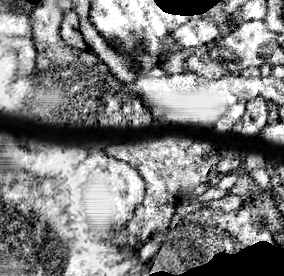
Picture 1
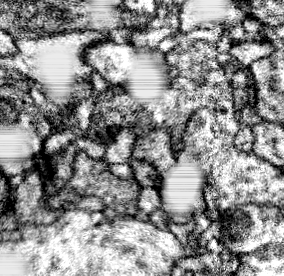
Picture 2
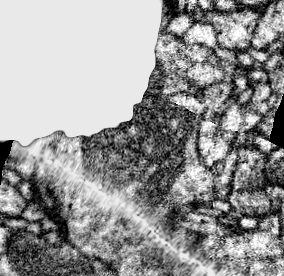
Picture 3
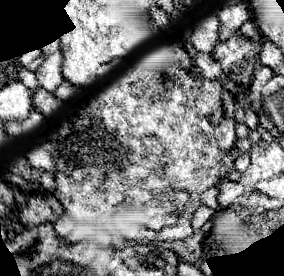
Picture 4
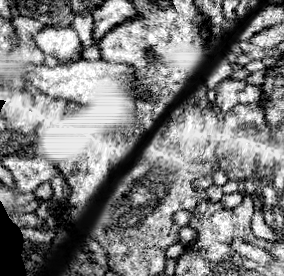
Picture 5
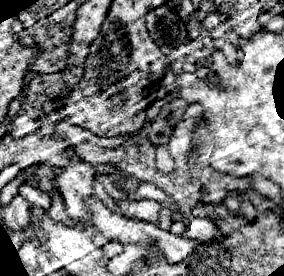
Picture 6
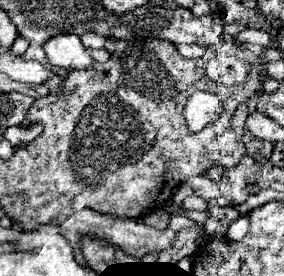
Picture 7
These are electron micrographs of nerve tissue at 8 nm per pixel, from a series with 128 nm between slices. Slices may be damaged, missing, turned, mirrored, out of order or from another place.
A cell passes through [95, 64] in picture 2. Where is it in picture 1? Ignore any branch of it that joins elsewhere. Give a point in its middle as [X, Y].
[20, 25]

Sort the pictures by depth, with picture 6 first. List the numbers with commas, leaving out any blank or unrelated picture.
6, 2, 7, 3, 5, 4, 1

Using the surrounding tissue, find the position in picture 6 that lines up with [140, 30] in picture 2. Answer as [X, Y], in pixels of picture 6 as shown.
[41, 210]

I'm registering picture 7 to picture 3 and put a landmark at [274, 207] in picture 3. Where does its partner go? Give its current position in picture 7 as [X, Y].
[275, 194]

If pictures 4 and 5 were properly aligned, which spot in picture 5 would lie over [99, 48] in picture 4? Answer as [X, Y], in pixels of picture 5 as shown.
[154, 61]

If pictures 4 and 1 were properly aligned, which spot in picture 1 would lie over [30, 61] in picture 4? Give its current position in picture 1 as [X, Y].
[63, 3]

